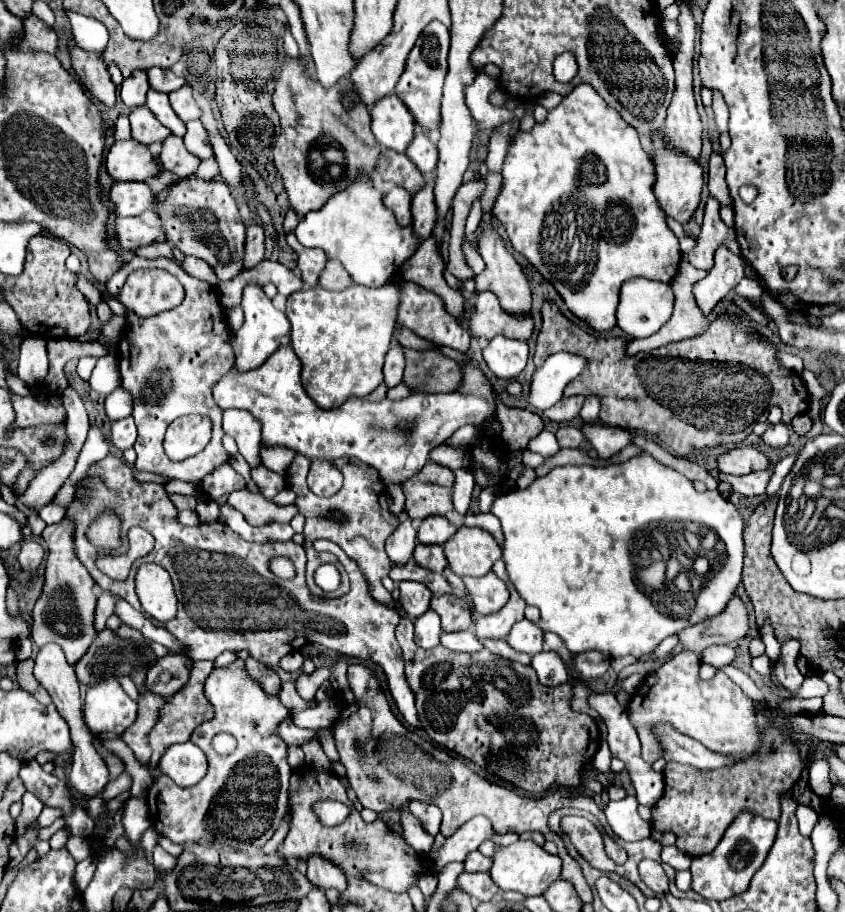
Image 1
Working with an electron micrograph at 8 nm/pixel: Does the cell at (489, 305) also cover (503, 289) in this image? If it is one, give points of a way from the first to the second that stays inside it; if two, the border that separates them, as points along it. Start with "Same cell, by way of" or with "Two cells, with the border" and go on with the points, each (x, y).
Two cells, with the border (475, 294), (482, 291), (492, 292), (499, 299), (501, 308), (505, 312), (508, 312), (513, 316), (523, 318), (531, 317)

